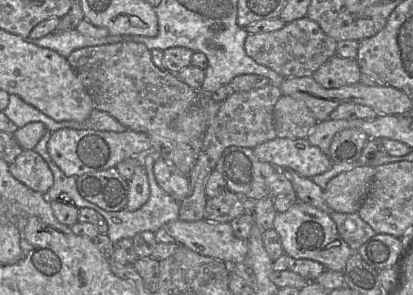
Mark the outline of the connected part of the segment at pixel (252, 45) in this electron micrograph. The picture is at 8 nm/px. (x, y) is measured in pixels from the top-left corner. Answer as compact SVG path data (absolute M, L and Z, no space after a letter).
M300 18L273 32L248 34L244 42L246 54L284 78L312 76L328 59L336 55L337 41L324 33L309 18Z

